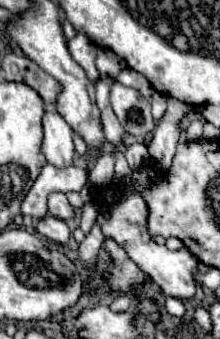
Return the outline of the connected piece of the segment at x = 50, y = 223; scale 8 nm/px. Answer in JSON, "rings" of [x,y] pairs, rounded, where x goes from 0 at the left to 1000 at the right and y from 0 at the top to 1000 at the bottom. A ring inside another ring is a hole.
{"rings":[[[223,631],[177,652],[164,678],[191,696],[268,720],[295,720],[323,696],[300,655]]]}

